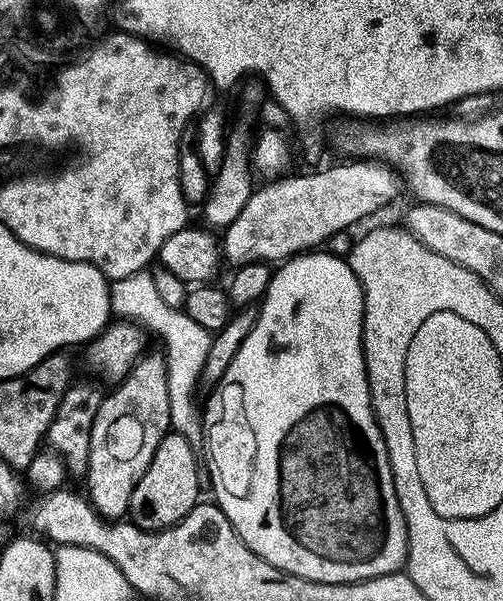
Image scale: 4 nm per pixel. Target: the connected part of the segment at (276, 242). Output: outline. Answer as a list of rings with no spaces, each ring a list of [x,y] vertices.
[[[358,159],[356,161],[343,161],[335,163],[324,171],[311,171],[308,175],[291,175],[267,181],[264,187],[256,186],[249,201],[221,235],[221,259],[231,269],[238,269],[252,261],[266,261],[275,265],[286,261],[293,255],[300,254],[308,249],[318,248],[326,239],[334,237],[338,231],[351,227],[354,223],[362,221],[366,215],[374,213],[378,207],[391,203],[401,191],[401,176],[393,167],[382,161]]]

